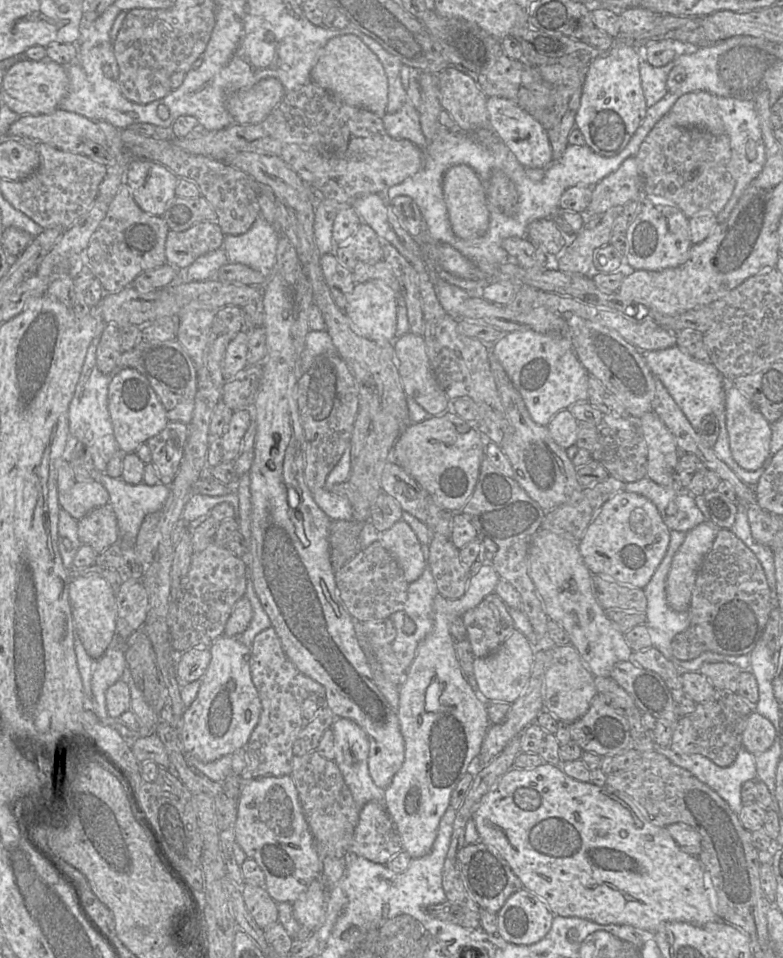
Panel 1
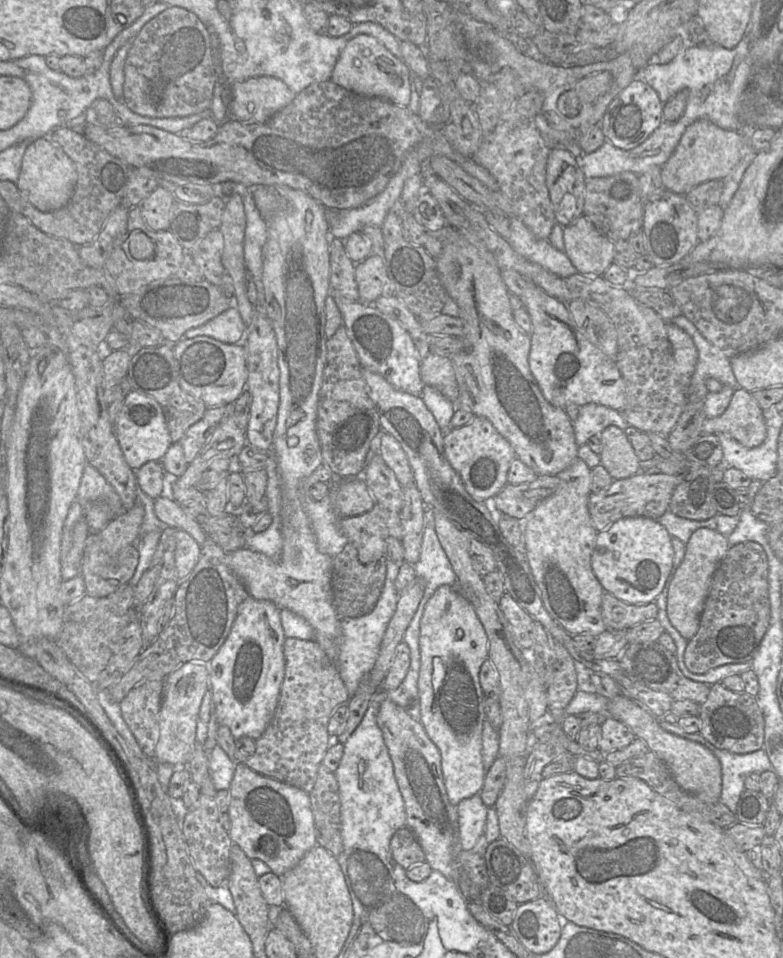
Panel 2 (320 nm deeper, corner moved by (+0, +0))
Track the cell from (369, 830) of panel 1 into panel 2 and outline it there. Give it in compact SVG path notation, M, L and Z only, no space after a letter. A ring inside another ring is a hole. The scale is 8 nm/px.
M408 827L399 828L390 841L390 851L396 863L408 870L426 860L425 853L414 832Z

